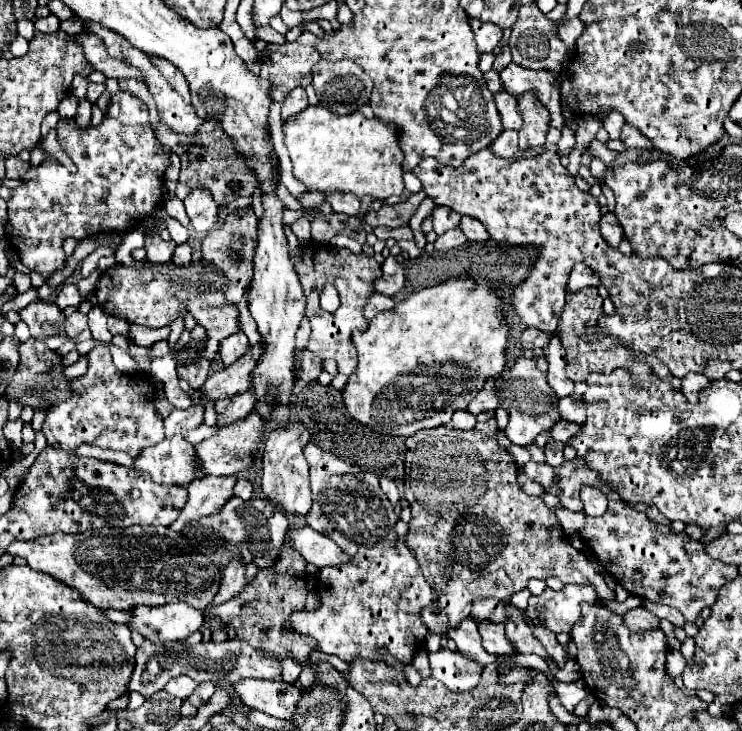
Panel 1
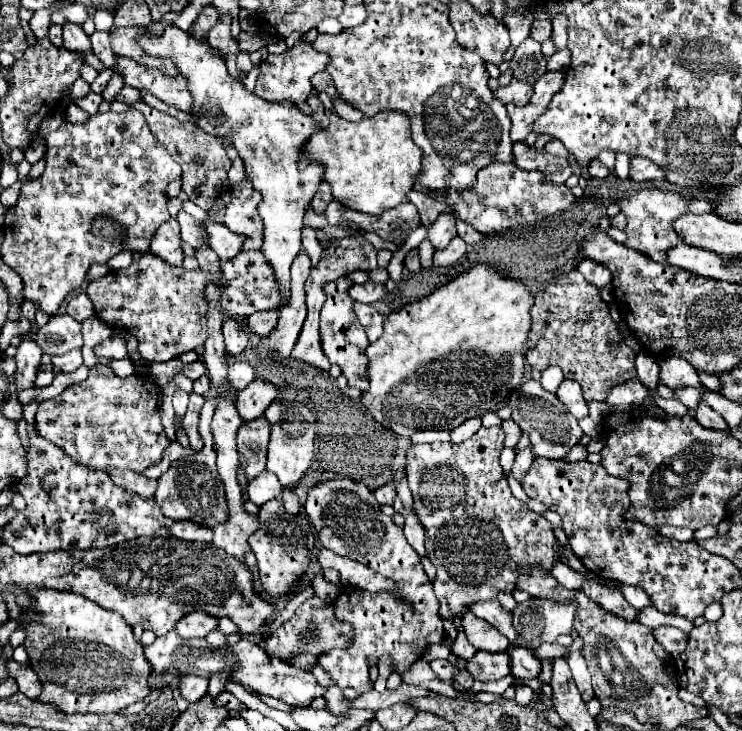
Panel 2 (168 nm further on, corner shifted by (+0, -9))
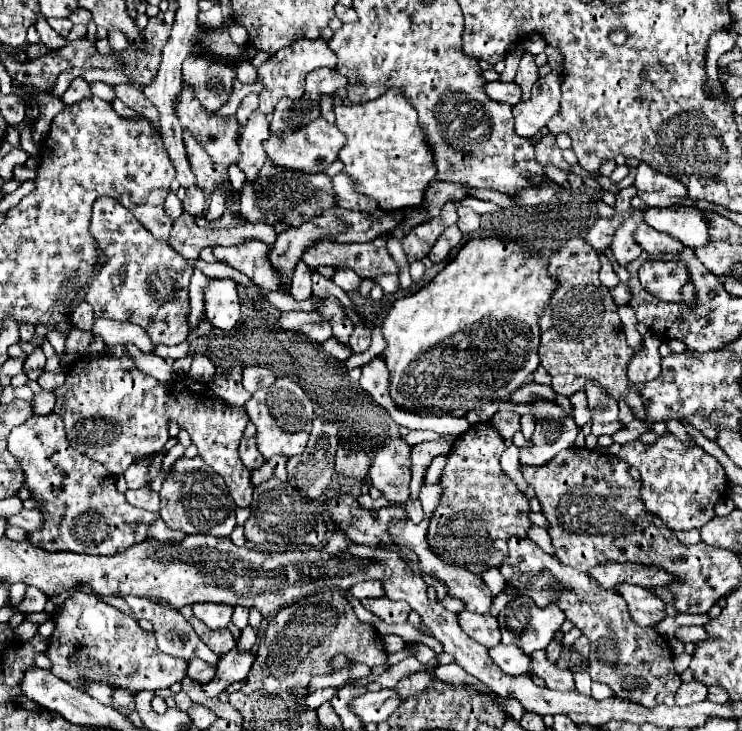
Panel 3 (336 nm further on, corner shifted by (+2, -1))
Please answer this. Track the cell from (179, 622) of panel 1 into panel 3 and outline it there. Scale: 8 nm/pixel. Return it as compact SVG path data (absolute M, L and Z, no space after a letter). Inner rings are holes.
M198 604L192 606L194 616L198 620L202 620L210 630L218 630L218 628L226 628L228 622L232 620L232 612L234 606L230 604Z

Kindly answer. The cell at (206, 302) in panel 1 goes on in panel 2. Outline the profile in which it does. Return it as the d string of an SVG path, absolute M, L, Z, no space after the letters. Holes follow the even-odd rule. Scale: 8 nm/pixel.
M256 312L252 316L246 316L240 326L250 332L250 334L256 334L256 336L264 336L266 332L270 332L274 326L276 326L276 318L278 314L272 314L272 312Z

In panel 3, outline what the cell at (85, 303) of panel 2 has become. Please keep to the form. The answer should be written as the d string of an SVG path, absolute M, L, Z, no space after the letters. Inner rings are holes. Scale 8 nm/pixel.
M80 302L80 304L72 310L72 324L74 324L78 330L82 330L82 332L92 332L94 314L92 314L88 302Z

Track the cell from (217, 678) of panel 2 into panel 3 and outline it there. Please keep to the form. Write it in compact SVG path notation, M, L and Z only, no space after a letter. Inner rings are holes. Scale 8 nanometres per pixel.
M247 625L242 630L242 632L243 632L242 637L240 638L240 641L236 644L236 648L238 648L240 652L245 652L250 650L253 647L253 645L256 643L259 635L259 629Z

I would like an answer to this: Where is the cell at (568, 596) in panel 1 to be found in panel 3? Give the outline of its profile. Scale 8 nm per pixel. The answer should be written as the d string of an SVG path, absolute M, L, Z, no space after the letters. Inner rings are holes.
M524 598L510 600L498 614L502 644L516 644L524 654L546 650L562 622L564 614L556 604L538 608Z

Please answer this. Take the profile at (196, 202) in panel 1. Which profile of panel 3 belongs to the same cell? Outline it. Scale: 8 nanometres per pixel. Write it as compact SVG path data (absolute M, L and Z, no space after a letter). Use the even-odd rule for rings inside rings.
M258 240L244 242L242 246L214 246L214 256L218 260L226 260L232 268L246 274L256 286L260 286L266 292L274 290L288 290L290 284L282 282L282 276L274 270L268 258L268 246Z

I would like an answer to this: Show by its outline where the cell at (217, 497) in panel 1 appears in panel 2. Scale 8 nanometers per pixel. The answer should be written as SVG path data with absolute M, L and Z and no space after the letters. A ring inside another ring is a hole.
M176 520L172 524L170 534L178 540L190 540L190 542L212 542L214 538L214 530L208 526L202 526L198 522L192 520Z

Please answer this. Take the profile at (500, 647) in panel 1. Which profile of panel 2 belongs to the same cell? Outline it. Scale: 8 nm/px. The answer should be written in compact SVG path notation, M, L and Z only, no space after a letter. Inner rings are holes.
M510 646L506 650L510 656L510 670L514 678L538 678L540 674L540 660L534 656L532 650L524 650L520 646Z

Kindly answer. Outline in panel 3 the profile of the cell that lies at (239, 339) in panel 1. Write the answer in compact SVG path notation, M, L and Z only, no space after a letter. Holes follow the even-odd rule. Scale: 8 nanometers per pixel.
M210 280L210 284L204 288L204 298L208 320L224 332L234 330L240 316L240 302L234 280Z

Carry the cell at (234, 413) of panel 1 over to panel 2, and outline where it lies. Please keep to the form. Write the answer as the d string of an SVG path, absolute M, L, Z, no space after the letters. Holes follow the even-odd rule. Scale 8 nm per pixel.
M260 378L252 380L244 390L240 390L236 398L236 410L242 416L242 420L258 418L266 406L272 402L272 394L276 394L276 388L272 382L264 382Z

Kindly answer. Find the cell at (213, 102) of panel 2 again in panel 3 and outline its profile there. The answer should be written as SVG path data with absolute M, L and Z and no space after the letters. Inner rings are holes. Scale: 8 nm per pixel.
M320 116L318 120L310 122L308 126L300 128L296 132L284 134L282 138L270 134L270 138L266 140L264 146L266 146L268 158L278 166L286 166L292 170L302 170L302 172L326 172L328 166L338 160L338 150L344 146L344 142L346 142L346 138L336 128L336 124L328 124Z

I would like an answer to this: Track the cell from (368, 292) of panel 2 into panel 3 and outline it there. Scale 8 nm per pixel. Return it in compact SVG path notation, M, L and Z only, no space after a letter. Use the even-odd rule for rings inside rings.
M334 268L334 284L340 286L344 292L356 292L358 290L360 276L354 274L348 268Z

